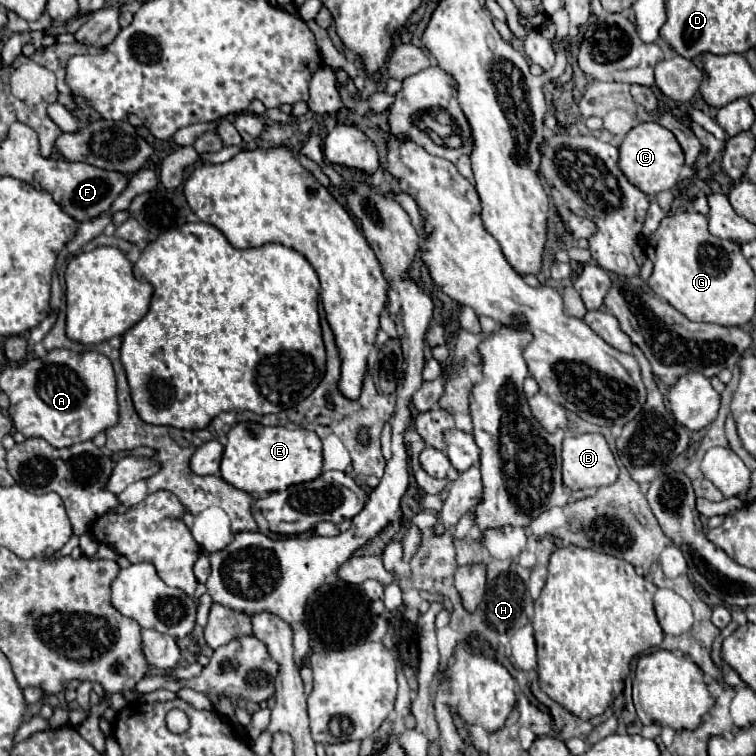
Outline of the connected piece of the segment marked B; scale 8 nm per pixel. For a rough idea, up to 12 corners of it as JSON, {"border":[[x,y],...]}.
{"border":[[601,434],[565,436],[569,490],[615,482],[619,466]]}

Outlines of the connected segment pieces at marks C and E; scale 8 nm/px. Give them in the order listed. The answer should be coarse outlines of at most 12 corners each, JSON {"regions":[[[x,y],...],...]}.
{"regions":[[[657,122],[629,130],[619,166],[645,194],[669,190],[685,164]],[[239,422],[221,476],[265,496],[321,474],[321,438]]]}

